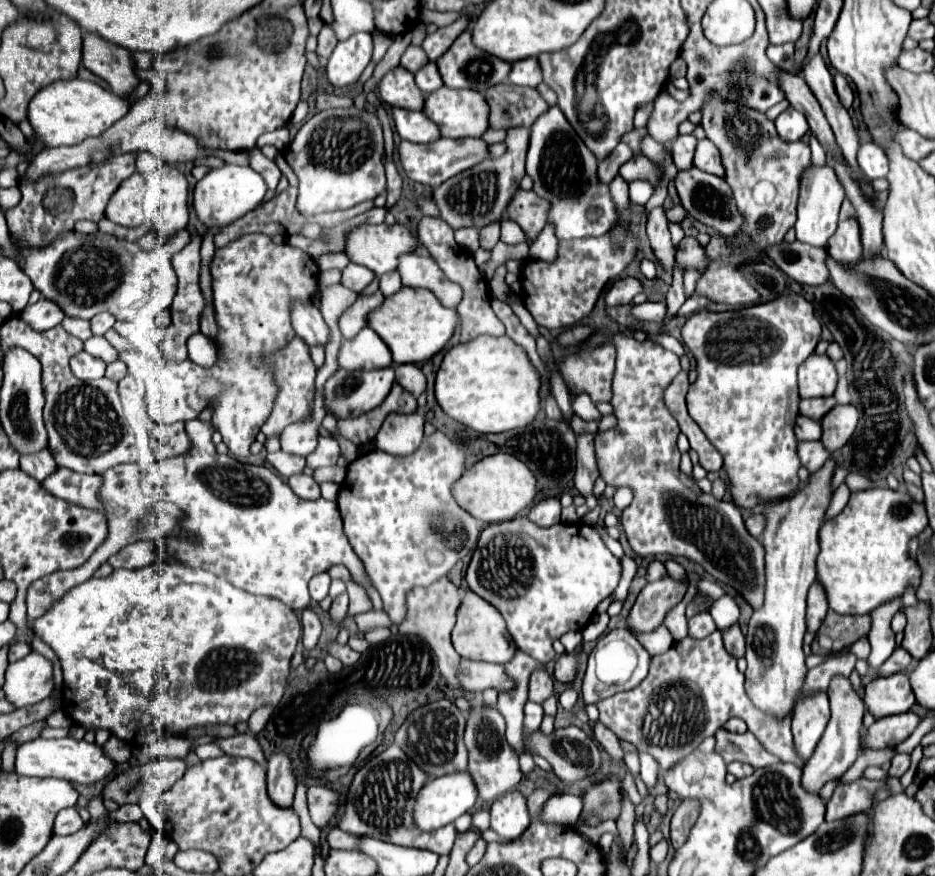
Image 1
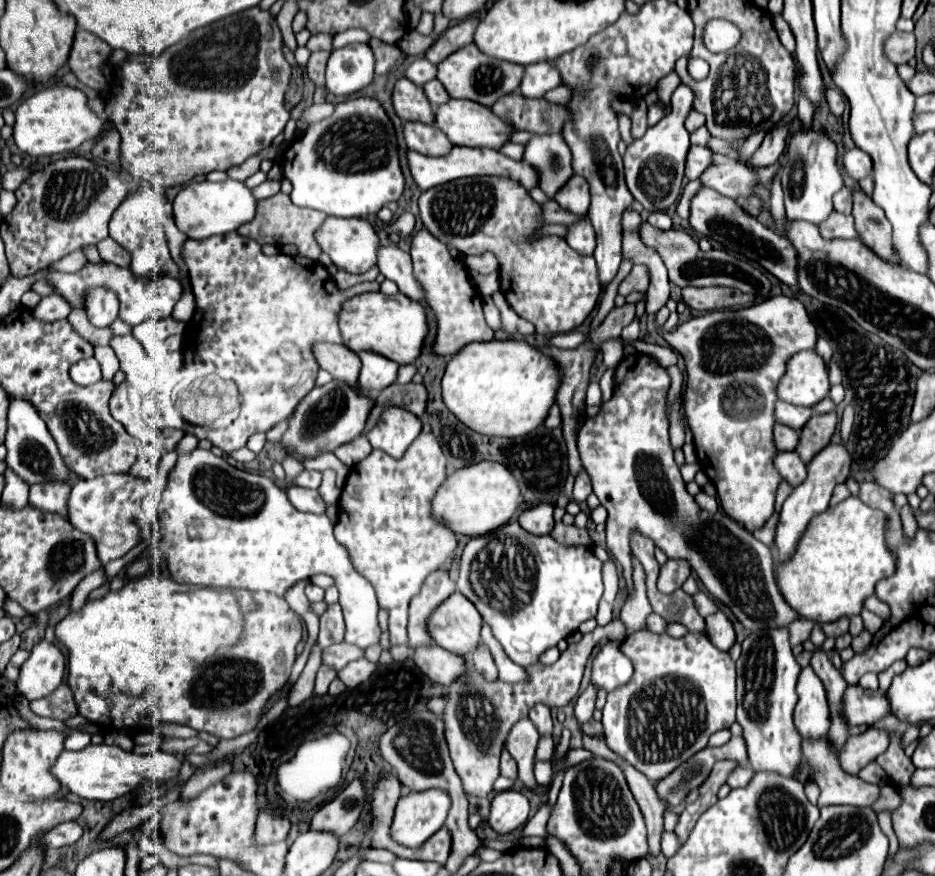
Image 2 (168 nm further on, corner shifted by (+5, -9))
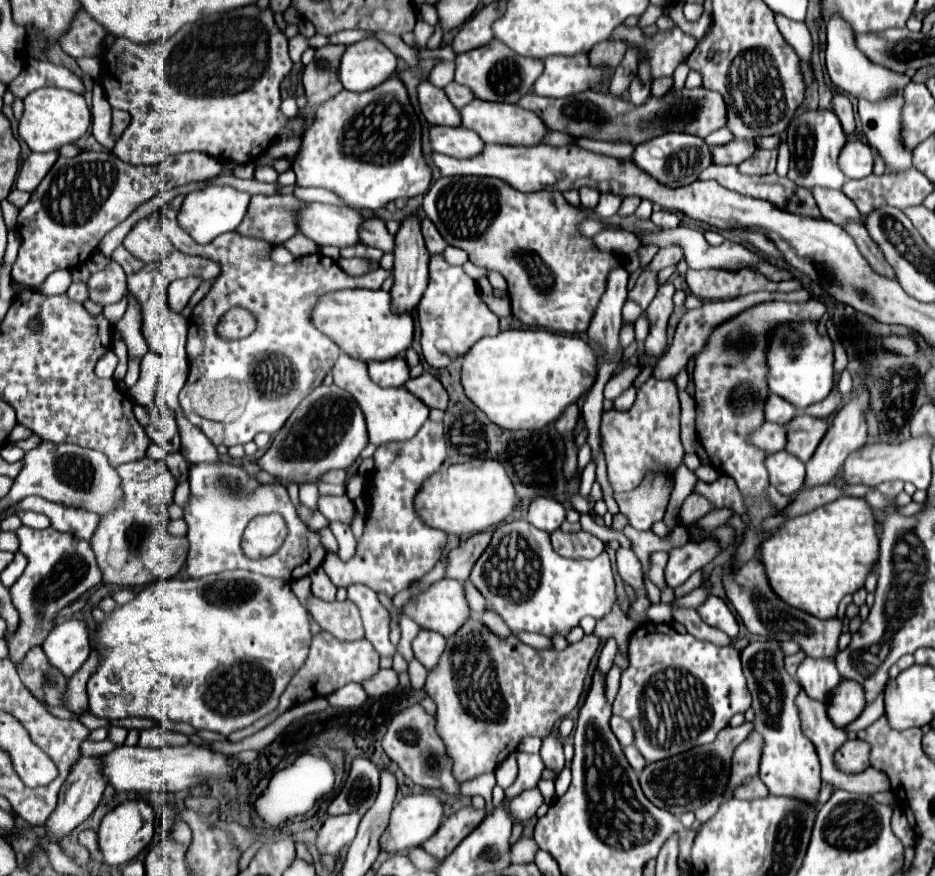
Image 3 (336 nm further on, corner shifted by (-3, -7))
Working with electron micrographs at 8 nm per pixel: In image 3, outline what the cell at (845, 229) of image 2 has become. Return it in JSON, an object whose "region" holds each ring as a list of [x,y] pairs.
{"region":[[[816,187],[812,189],[812,195],[822,211],[822,215],[836,223],[836,225],[844,225],[846,221],[850,219],[860,219],[862,215],[858,213],[856,205],[842,193],[842,191],[836,191],[836,189],[826,189],[826,187]]]}

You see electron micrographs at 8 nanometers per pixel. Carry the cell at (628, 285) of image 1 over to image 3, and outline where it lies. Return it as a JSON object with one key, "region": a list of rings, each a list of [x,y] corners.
{"region":[[[670,245],[670,247],[664,247],[656,253],[656,257],[652,259],[652,263],[648,265],[648,269],[656,269],[656,271],[662,271],[664,267],[668,265],[674,265],[678,263],[680,259],[684,257],[684,251],[680,245]]]}

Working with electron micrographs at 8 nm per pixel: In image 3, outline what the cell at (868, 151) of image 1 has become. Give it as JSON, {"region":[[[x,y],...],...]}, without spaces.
{"region":[[[846,141],[846,145],[840,151],[840,171],[848,179],[862,179],[872,173],[874,165],[874,153],[870,145],[862,141]]]}

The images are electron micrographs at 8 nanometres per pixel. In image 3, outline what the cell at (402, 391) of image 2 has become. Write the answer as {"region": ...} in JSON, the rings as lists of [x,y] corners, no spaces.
{"region":[[[422,373],[420,377],[406,381],[404,387],[412,395],[420,397],[428,407],[438,407],[438,409],[448,407],[448,393],[432,373]]]}

